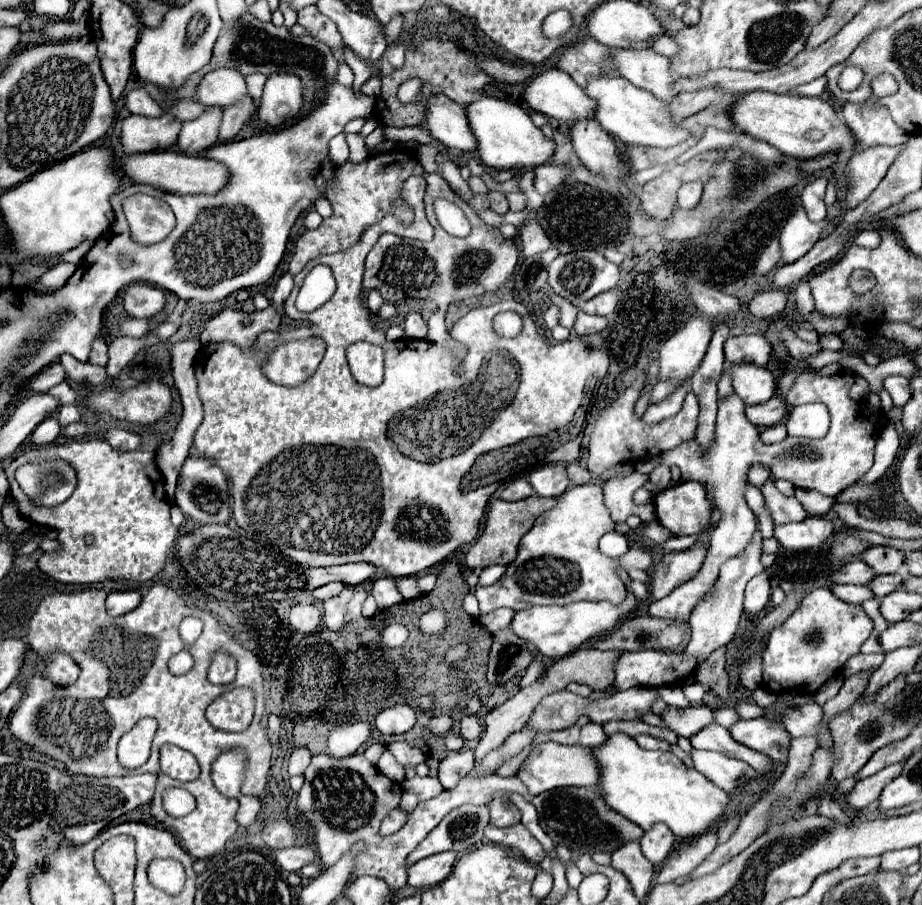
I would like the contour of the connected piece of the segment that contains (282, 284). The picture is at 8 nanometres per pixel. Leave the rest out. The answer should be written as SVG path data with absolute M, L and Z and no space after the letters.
M290 272L282 274L282 276L280 276L280 280L278 280L278 284L276 284L276 290L274 290L272 302L274 302L276 306L282 306L282 304L286 302L286 298L290 296L290 290L292 290L292 286L294 286L292 274L290 274Z

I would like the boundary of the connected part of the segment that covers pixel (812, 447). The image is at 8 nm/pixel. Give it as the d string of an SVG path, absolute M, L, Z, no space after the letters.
M812 368L806 369L796 379L794 392L790 390L785 397L789 407L811 402L822 402L832 412L832 428L830 434L822 440L806 440L806 438L786 438L778 444L766 446L756 426L752 426L744 416L744 402L730 394L726 400L718 402L718 418L716 418L716 434L710 444L710 448L700 448L696 440L682 442L678 448L668 450L662 454L662 466L656 468L650 474L650 482L660 488L664 488L664 482L668 482L668 466L676 464L682 470L682 480L696 480L706 486L712 486L714 504L722 512L720 522L712 530L710 548L706 554L706 560L702 564L702 570L698 576L690 582L686 582L682 588L676 588L668 598L660 602L652 602L648 608L650 616L656 618L668 618L678 622L688 622L688 616L692 614L692 608L708 596L708 590L712 590L712 584L716 582L716 576L720 572L720 566L730 560L732 556L744 554L744 548L750 544L752 536L757 529L757 518L746 504L744 490L748 480L748 468L750 464L764 464L770 468L772 476L792 482L796 488L806 490L818 490L824 496L836 496L842 490L846 490L850 484L854 484L862 474L866 474L872 468L874 462L874 446L888 424L898 424L902 420L902 408L892 408L888 414L884 410L872 410L866 406L864 400L852 400L848 390L854 384L854 376L850 372L836 372L832 376L816 376Z

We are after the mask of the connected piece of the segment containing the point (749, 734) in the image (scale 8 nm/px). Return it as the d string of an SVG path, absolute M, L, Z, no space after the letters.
M766 718L738 720L730 728L730 734L736 742L740 742L756 752L762 752L762 754L770 756L772 760L786 762L790 736L780 724L768 722Z

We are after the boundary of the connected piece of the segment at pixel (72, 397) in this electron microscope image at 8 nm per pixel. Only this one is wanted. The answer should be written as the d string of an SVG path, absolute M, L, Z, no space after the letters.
M62 382L62 384L54 386L48 394L54 396L54 398L58 398L60 404L66 404L66 402L68 402L68 404L74 404L74 402L76 402L76 394L74 394L74 390L70 388L68 382Z

